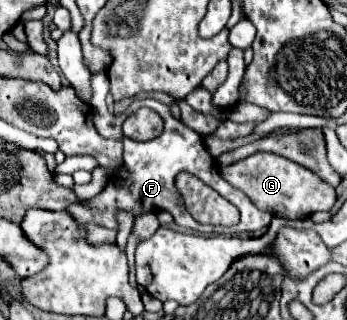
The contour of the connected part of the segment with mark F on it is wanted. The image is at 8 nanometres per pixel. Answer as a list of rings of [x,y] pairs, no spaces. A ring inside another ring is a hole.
[[[104,73],[100,75],[92,75],[90,79],[92,83],[92,111],[94,111],[94,126],[98,133],[105,139],[118,139],[123,145],[123,162],[124,167],[128,169],[128,177],[110,177],[106,187],[88,203],[72,203],[66,211],[74,217],[74,221],[78,221],[80,227],[84,227],[86,231],[86,241],[90,243],[116,243],[116,235],[118,235],[118,213],[120,211],[128,211],[134,217],[140,217],[148,211],[168,211],[174,221],[184,227],[184,229],[194,229],[200,233],[220,233],[220,235],[236,235],[236,233],[246,233],[246,231],[260,231],[266,229],[270,225],[272,215],[266,211],[260,211],[240,189],[234,189],[230,183],[226,183],[220,173],[218,173],[218,165],[216,161],[206,153],[204,141],[196,131],[186,129],[186,125],[178,119],[174,119],[170,115],[170,109],[166,105],[162,105],[160,101],[154,99],[142,99],[142,101],[132,101],[132,105],[126,109],[126,113],[122,115],[112,115],[106,107],[106,97],[109,93],[109,81]],[[140,107],[150,107],[154,109],[162,119],[164,119],[164,131],[160,137],[150,139],[150,141],[136,141],[130,139],[122,133],[122,123],[124,119],[132,113],[138,111]],[[180,171],[190,171],[192,175],[200,177],[206,185],[210,185],[214,191],[222,193],[224,199],[228,199],[230,203],[234,203],[240,209],[240,223],[234,227],[210,227],[210,225],[196,225],[194,219],[190,217],[190,213],[184,209],[182,197],[178,195],[176,187],[174,187],[174,177]]]

